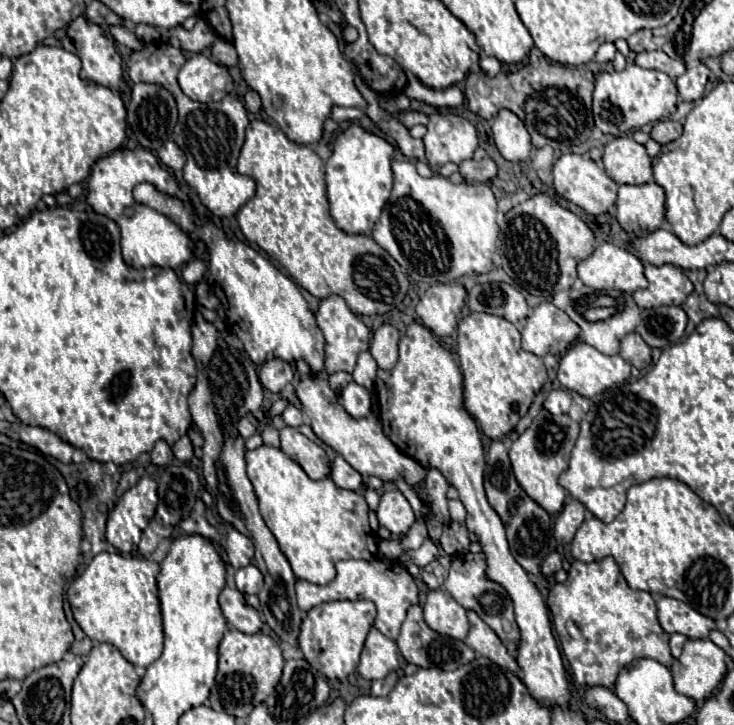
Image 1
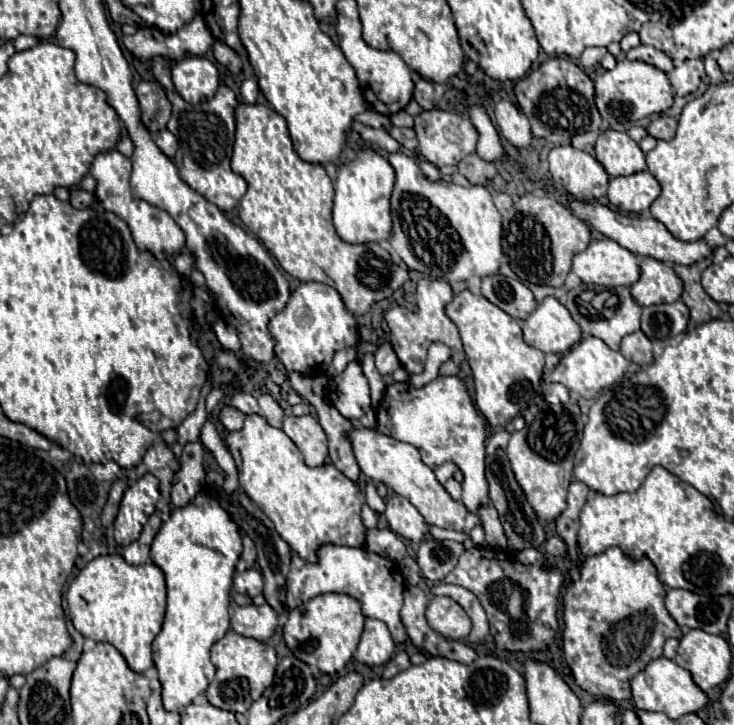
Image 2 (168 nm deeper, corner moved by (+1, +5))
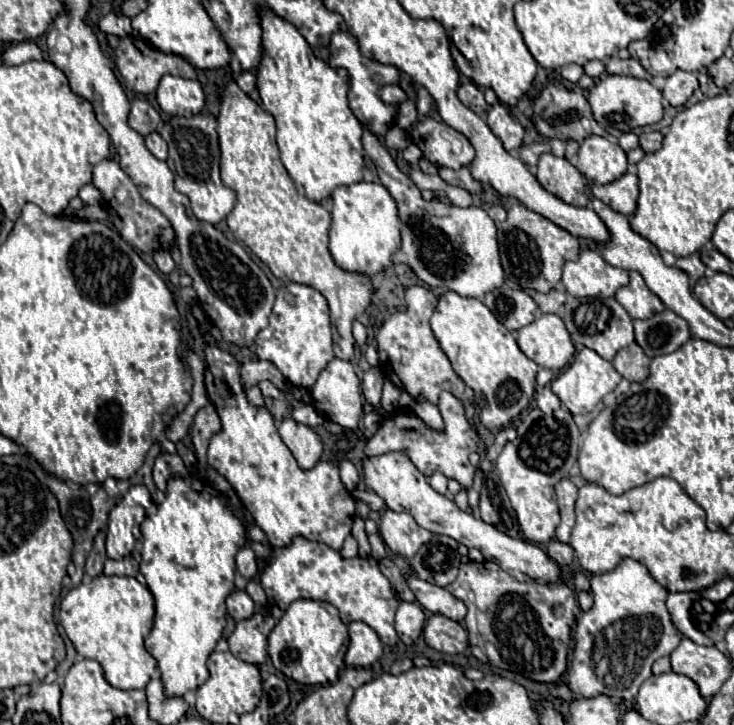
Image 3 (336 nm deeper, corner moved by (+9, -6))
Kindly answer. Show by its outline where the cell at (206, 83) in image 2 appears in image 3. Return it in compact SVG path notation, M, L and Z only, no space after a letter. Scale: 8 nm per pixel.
M165 75L157 87L157 103L169 115L191 117L205 107L205 95L199 81Z

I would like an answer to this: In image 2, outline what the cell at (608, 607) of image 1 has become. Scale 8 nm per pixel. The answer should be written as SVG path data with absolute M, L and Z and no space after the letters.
M609 548L603 554L585 558L579 566L579 580L569 582L563 594L563 652L573 672L575 682L593 696L611 698L613 702L629 700L627 682L641 672L653 658L663 656L663 644L671 638L681 638L681 628L669 616L663 604L665 590L657 578L655 566L643 558L633 562L619 548Z

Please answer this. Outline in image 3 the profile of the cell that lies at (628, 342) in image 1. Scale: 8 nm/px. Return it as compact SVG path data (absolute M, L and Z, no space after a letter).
M631 343L629 347L621 349L615 359L613 359L613 367L629 381L637 381L643 383L643 379L647 379L649 375L649 363L651 359L643 353L643 349L637 343Z

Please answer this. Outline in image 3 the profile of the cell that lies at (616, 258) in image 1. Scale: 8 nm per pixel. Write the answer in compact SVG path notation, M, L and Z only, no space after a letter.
M585 249L577 261L565 263L561 281L573 297L615 297L617 289L629 283L629 273L607 265L597 251Z

